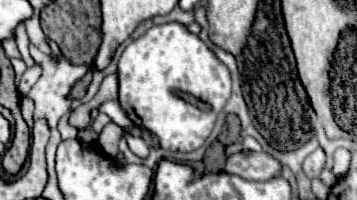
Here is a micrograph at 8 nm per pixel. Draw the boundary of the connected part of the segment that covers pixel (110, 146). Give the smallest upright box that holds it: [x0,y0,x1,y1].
[99,123,125,157]

